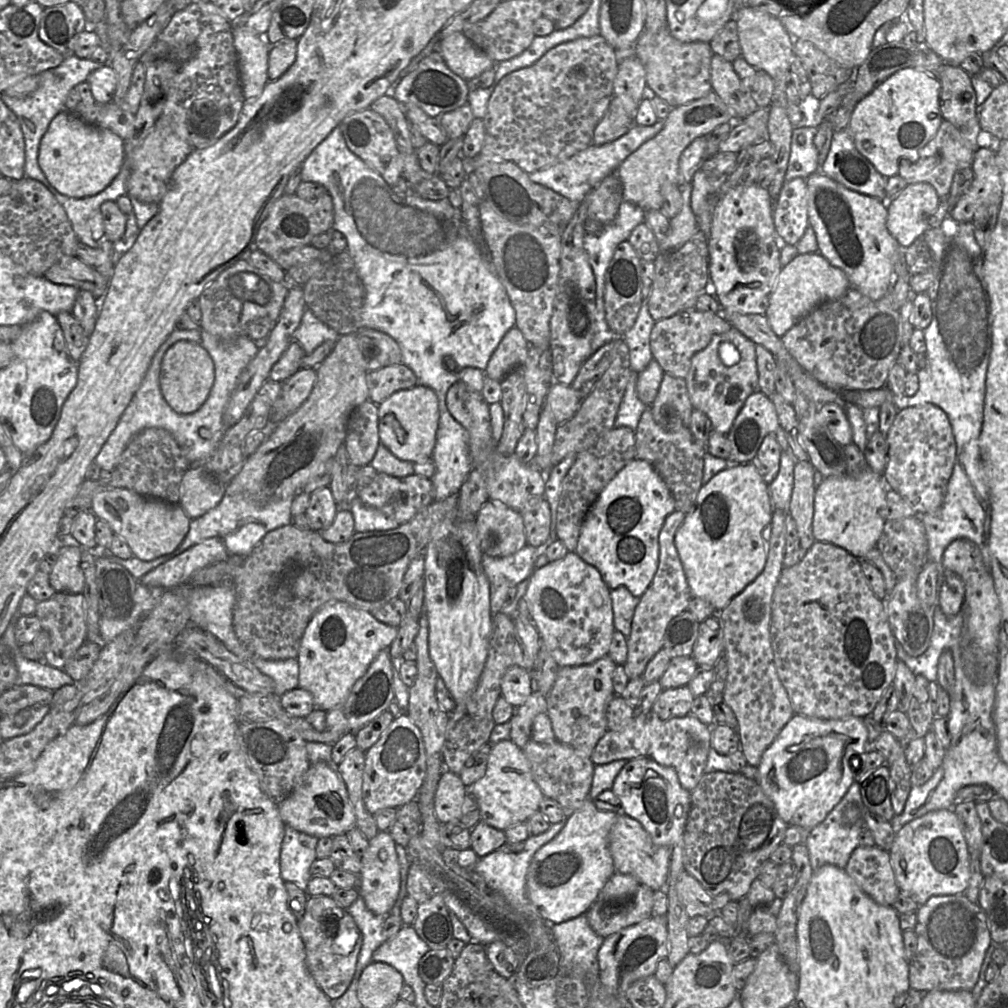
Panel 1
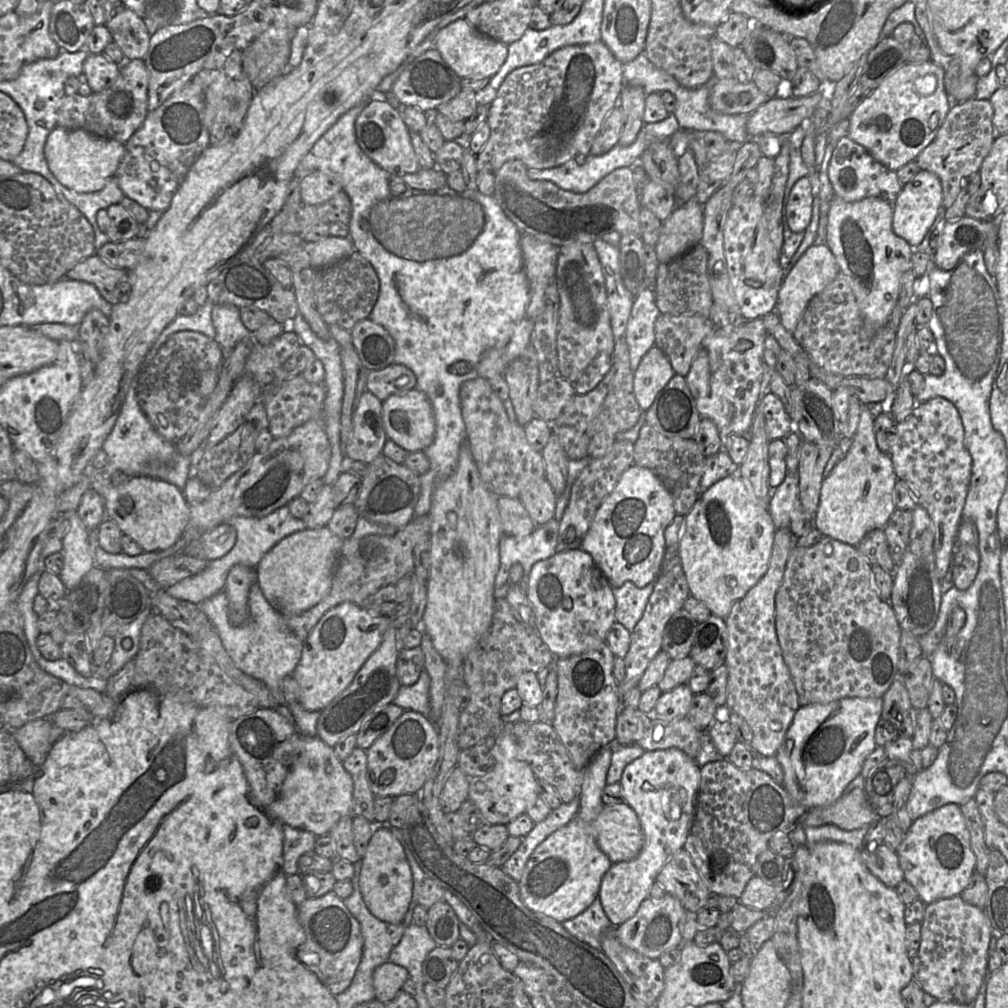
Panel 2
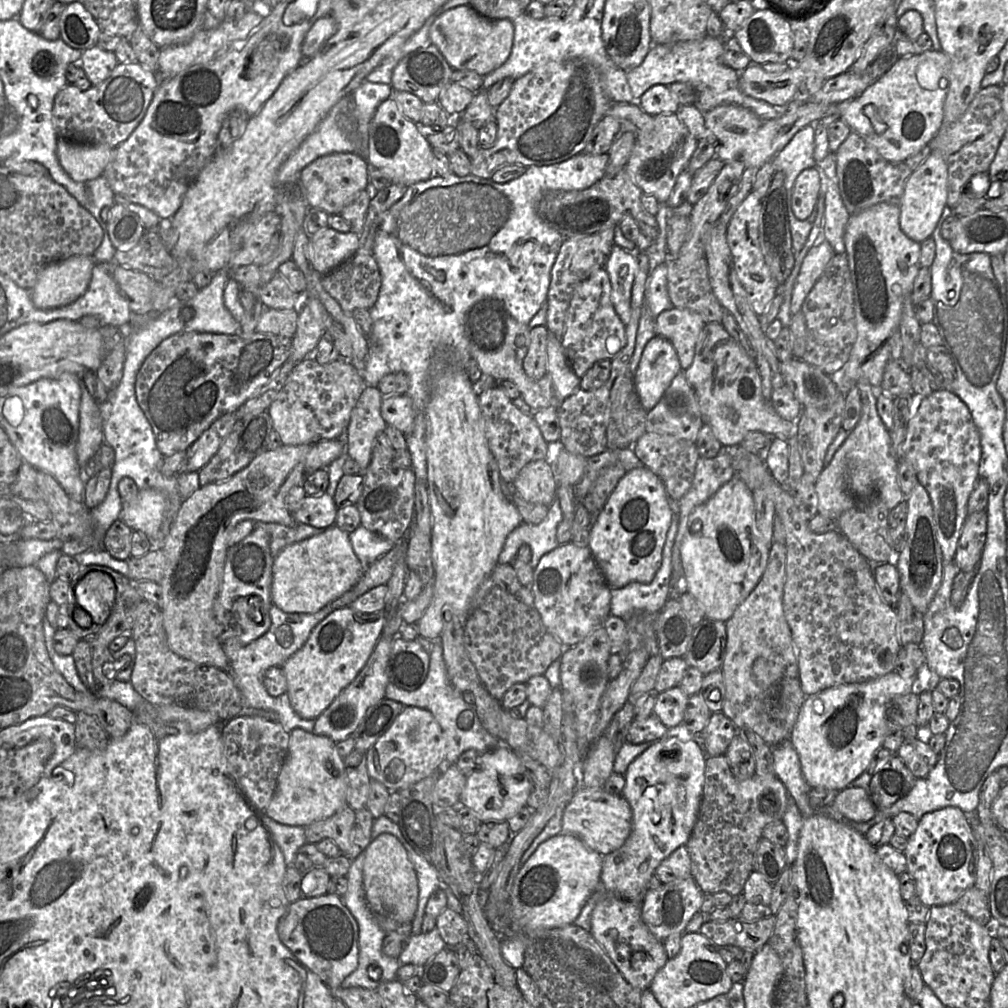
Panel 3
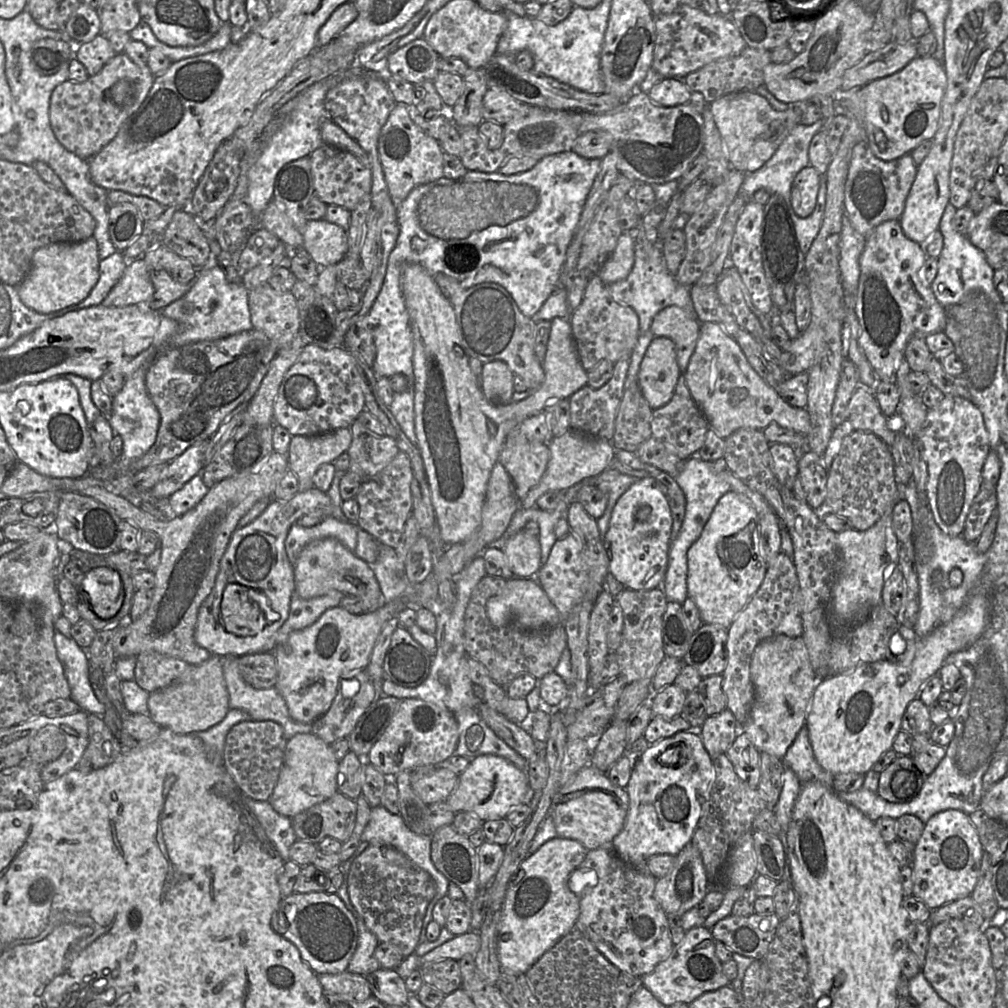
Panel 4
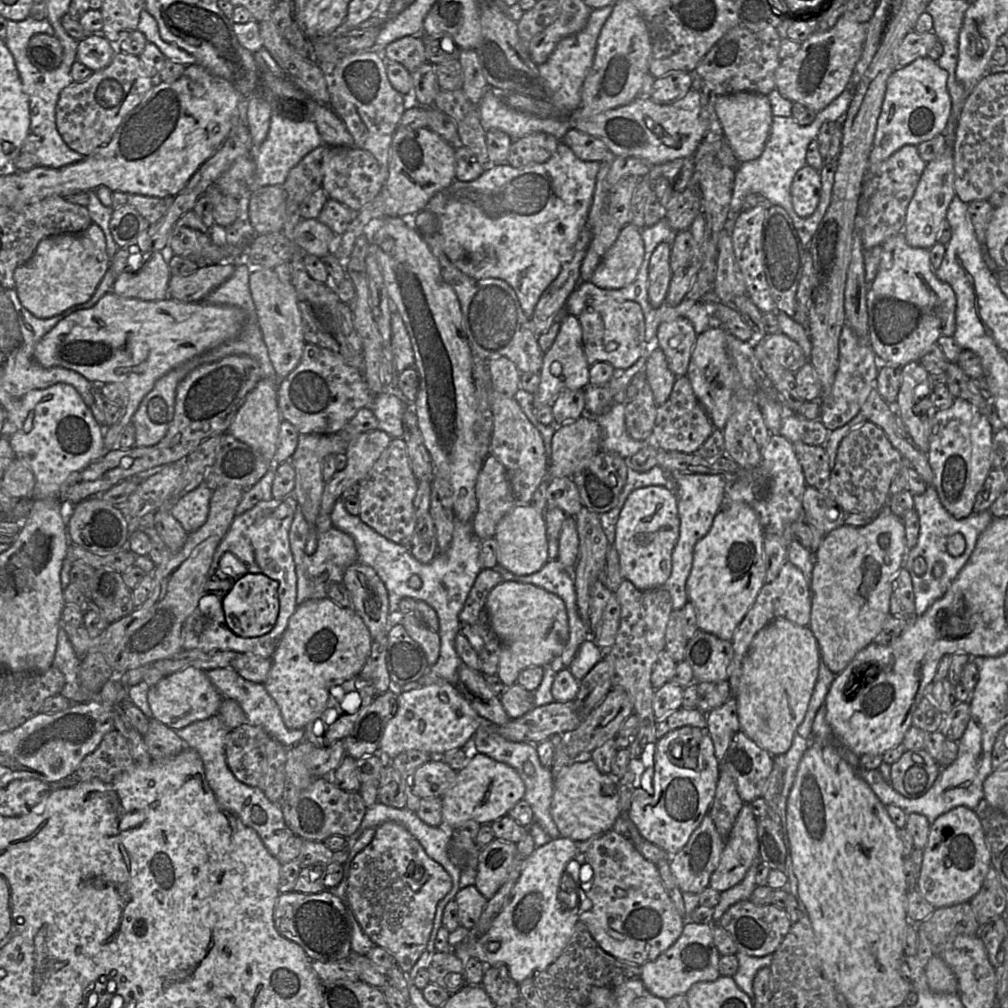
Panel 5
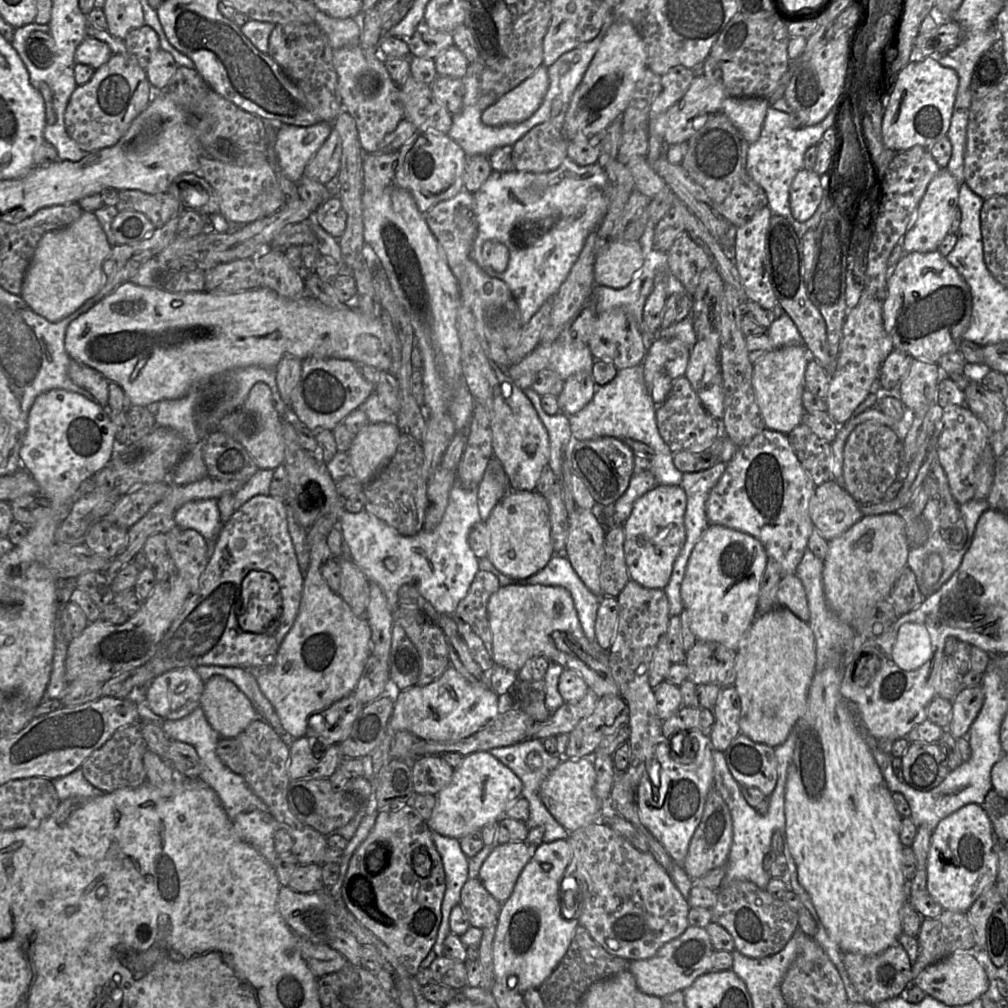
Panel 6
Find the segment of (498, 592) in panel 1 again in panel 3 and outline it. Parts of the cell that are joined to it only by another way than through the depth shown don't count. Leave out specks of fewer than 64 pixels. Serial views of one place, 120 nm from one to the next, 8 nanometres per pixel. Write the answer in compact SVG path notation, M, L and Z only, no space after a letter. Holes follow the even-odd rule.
M555 499L549 507L548 514L538 524L522 522L507 536L498 557L499 564L512 564L520 547L524 544L531 549L530 566L535 569L541 558L555 549L557 541L557 528L563 519L559 501Z

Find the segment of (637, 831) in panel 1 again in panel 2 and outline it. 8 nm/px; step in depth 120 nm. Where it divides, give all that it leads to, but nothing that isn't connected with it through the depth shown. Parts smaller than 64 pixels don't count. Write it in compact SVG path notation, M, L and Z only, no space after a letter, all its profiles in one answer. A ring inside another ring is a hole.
M626 802L603 806L594 821L594 837L612 863L633 860L644 846L639 818Z

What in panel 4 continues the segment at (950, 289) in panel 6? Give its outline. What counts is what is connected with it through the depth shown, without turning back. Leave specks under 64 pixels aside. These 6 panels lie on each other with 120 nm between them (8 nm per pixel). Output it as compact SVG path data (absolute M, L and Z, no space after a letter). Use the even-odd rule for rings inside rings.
M899 220L883 222L866 237L859 260L855 312L860 325L859 344L876 381L894 379L913 335L922 333L927 336L945 330L945 311L931 286L924 285L919 278L919 271L926 259L924 247L905 236Z

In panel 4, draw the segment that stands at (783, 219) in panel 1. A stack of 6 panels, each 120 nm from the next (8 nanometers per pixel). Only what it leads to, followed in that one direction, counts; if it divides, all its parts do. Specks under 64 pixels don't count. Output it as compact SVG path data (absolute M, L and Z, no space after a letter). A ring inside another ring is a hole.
M811 165L803 168L792 184L791 202L795 213L806 218L816 206L820 189L821 174Z

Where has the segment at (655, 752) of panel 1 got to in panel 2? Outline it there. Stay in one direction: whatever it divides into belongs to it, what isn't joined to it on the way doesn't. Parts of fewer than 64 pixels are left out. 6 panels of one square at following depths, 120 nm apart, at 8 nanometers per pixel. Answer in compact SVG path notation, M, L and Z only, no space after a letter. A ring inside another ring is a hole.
M652 715L649 728L635 744L645 751L678 748L696 759L702 732L706 731L697 730L687 717L668 721Z

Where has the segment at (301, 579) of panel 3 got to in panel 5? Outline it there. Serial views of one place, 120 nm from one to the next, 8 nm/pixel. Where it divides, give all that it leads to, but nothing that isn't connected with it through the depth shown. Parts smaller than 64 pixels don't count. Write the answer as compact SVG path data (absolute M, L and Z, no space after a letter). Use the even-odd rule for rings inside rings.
M357 561L345 570L342 583L350 595L352 608L364 621L372 640L388 632L391 624L388 592L374 569Z

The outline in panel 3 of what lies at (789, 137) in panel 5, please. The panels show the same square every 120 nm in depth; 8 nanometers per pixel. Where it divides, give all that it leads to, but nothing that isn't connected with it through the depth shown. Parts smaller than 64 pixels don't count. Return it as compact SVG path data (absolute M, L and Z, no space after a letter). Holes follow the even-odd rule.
M809 124L799 130L790 142L775 155L771 160L775 172L781 171L785 175L784 185L786 188L786 193L788 195L789 207L792 207L792 191L796 178L798 175L805 169L816 167L817 163L813 157L814 152L814 134L815 134L815 125Z

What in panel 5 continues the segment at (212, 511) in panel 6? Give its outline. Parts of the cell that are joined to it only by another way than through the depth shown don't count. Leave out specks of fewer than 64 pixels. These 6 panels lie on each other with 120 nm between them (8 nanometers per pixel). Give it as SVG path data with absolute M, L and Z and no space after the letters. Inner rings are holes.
M202 483L182 496L170 509L171 515L188 534L206 522L211 495L212 491Z

